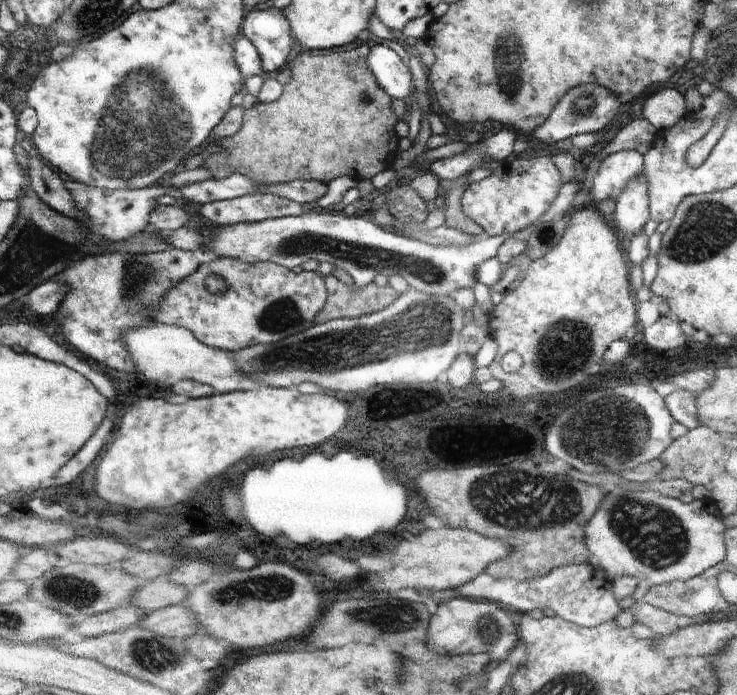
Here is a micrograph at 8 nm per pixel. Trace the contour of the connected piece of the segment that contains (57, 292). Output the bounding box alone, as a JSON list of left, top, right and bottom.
[27,278,68,319]

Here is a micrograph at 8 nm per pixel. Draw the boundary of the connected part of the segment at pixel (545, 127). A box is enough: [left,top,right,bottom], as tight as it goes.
[532,84,622,146]

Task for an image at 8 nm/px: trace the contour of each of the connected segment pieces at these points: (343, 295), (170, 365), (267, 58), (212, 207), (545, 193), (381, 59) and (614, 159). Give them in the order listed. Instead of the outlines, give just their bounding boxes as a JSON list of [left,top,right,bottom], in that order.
[[318,274,410,321],[124,321,248,392],[243,7,293,74],[200,192,311,227],[462,155,565,236],[368,44,412,101],[590,150,643,201]]

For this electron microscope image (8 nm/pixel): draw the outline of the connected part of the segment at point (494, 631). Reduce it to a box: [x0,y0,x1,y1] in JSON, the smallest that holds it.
[428,597,518,668]

